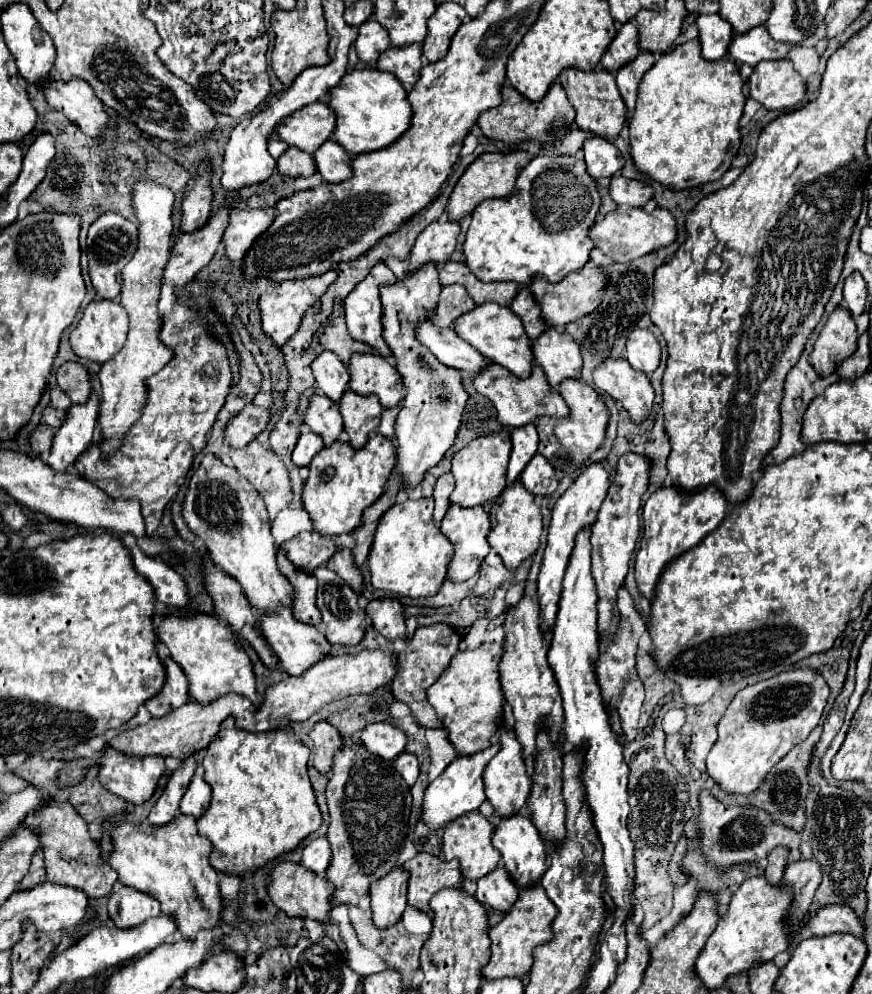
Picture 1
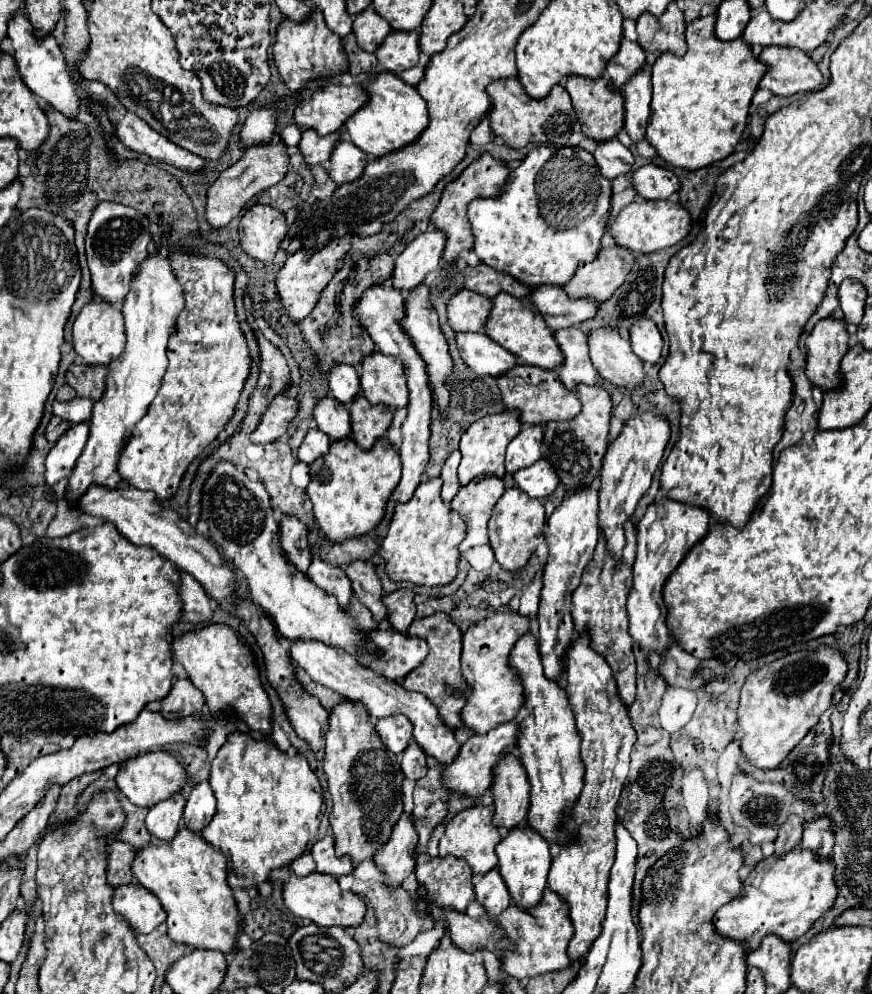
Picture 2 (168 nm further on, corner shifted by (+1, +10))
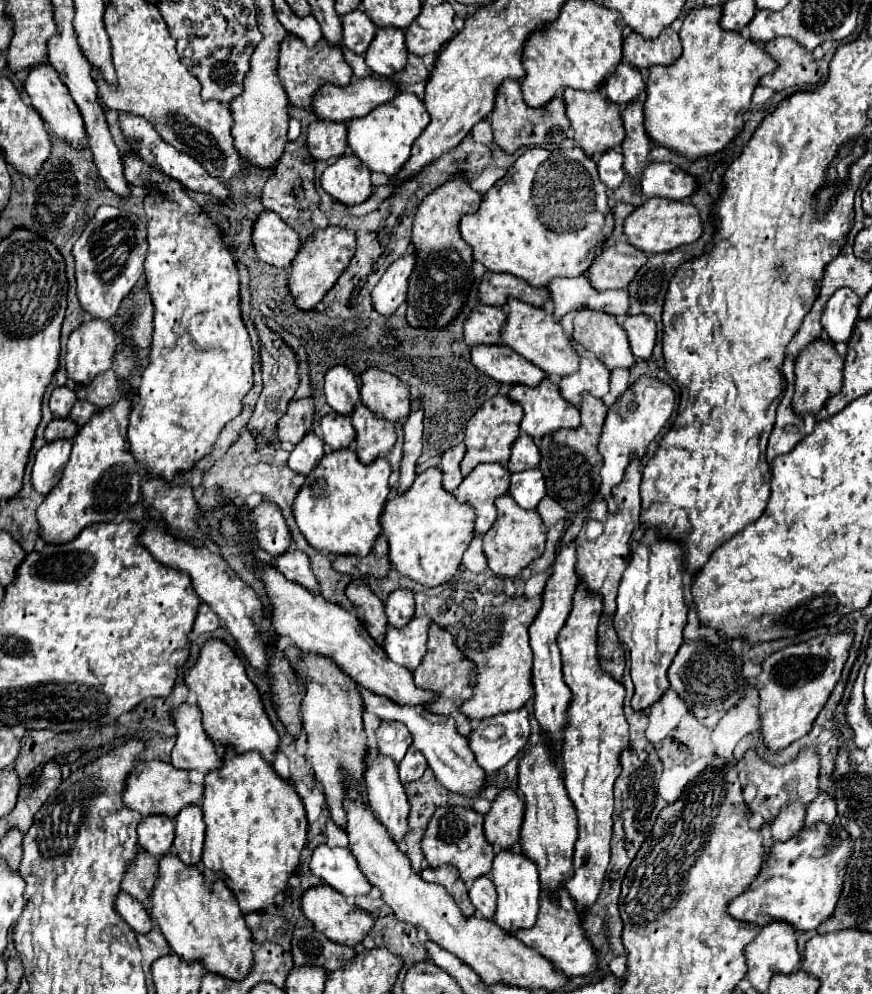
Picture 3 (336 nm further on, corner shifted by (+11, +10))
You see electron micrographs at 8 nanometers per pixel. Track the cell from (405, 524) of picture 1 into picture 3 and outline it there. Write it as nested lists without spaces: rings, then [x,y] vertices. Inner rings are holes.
[[[433,467],[419,473],[405,493],[389,499],[381,515],[391,565],[401,575],[427,587],[443,585],[455,575],[461,555],[473,539],[473,523],[473,509],[457,503],[457,499],[441,487],[441,471]]]

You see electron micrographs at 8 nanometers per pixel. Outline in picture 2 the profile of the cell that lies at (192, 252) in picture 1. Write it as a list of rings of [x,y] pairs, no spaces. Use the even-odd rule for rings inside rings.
[[[283,141],[263,143],[261,147],[247,147],[243,157],[235,165],[225,169],[219,175],[219,179],[209,187],[207,221],[211,223],[211,227],[215,227],[215,229],[225,227],[233,217],[239,215],[239,211],[247,205],[247,201],[255,193],[261,193],[261,191],[269,189],[271,185],[277,185],[285,177],[287,165],[289,165],[289,155],[287,155],[287,145]]]

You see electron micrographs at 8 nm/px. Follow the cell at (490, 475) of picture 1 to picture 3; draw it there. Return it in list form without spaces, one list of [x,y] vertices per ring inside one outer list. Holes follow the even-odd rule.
[[[495,395],[493,399],[487,399],[487,403],[481,405],[467,423],[465,439],[463,439],[465,457],[461,461],[461,473],[467,477],[481,463],[501,463],[501,465],[505,465],[509,461],[509,447],[513,445],[513,439],[517,439],[521,419],[523,419],[521,405],[511,401],[509,397]]]

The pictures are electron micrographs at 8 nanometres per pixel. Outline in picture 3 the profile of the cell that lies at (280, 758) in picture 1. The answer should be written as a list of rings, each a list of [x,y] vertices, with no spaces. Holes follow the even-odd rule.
[[[225,747],[221,767],[205,775],[203,805],[187,805],[179,811],[173,851],[189,865],[197,865],[201,859],[205,881],[223,879],[237,897],[243,913],[261,913],[273,905],[277,891],[287,889],[287,879],[299,867],[305,835],[305,805],[291,781],[281,779],[271,763],[255,751],[239,755]]]

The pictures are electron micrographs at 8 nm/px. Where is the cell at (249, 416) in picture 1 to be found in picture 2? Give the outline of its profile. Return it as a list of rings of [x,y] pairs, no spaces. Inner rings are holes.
[[[279,395],[275,397],[275,401],[269,405],[267,413],[263,415],[257,431],[251,435],[253,443],[273,443],[279,441],[285,433],[289,423],[293,421],[293,417],[297,415],[299,409],[299,401]]]

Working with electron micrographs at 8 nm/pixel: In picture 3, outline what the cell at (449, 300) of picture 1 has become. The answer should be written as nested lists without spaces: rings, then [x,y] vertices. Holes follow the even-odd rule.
[[[477,303],[477,307],[469,313],[469,317],[463,323],[463,341],[467,345],[477,345],[477,343],[497,345],[501,341],[499,331],[503,319],[505,311],[501,307]]]

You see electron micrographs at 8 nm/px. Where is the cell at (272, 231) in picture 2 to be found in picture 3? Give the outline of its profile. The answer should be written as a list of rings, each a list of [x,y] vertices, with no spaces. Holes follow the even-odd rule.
[[[263,211],[257,215],[253,221],[251,239],[255,253],[263,263],[285,269],[289,269],[293,255],[297,255],[297,247],[301,247],[299,235],[273,211]]]

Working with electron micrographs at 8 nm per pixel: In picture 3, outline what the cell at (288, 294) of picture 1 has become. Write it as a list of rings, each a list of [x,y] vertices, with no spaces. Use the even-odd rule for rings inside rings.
[[[327,227],[323,231],[315,231],[297,251],[291,267],[289,267],[289,293],[295,299],[297,309],[309,311],[313,309],[323,295],[333,287],[337,277],[349,265],[349,259],[355,253],[355,233],[341,227]]]

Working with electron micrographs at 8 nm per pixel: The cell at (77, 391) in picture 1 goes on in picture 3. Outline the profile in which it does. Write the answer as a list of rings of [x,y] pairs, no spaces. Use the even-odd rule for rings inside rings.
[[[113,369],[97,375],[89,385],[73,385],[73,389],[77,399],[85,399],[101,409],[115,403],[121,397]]]

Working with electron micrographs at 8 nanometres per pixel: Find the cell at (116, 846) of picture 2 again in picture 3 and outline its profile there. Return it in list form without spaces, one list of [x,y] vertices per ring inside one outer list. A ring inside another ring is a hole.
[[[141,851],[133,859],[133,865],[129,867],[129,871],[125,873],[121,881],[121,889],[133,895],[135,899],[139,899],[143,905],[147,905],[147,895],[155,883],[155,877],[157,877],[157,859]]]

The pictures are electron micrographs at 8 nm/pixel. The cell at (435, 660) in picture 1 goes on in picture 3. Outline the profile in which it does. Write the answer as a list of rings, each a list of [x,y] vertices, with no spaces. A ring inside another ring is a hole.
[[[431,623],[431,627],[429,627],[429,641],[427,641],[427,655],[423,657],[421,665],[413,673],[415,685],[425,689],[425,691],[433,691],[437,695],[437,699],[433,699],[427,705],[429,711],[453,717],[455,723],[457,723],[457,733],[463,735],[463,737],[469,737],[471,721],[465,719],[465,715],[461,715],[459,707],[461,707],[461,703],[465,699],[469,699],[469,695],[473,695],[471,685],[469,685],[471,671],[473,671],[473,663],[469,663],[469,659],[457,649],[453,635],[447,629],[441,629],[439,625]]]

